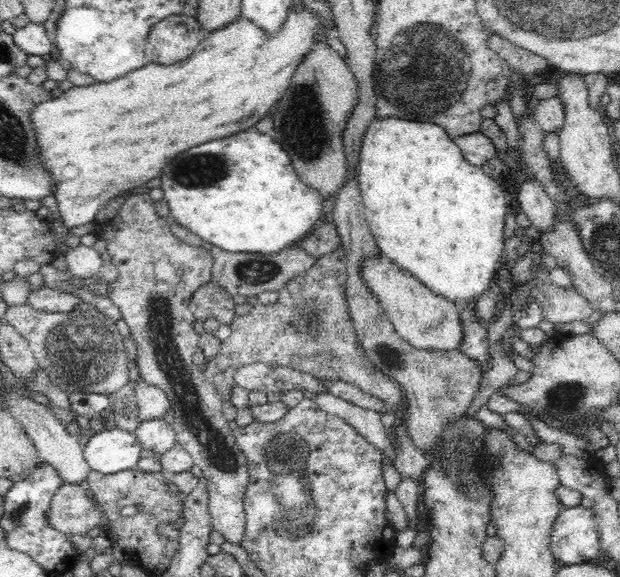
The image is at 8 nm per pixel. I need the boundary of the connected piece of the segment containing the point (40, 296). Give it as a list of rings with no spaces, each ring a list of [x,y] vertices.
[[[38,288],[27,297],[26,306],[44,313],[68,313],[78,310],[80,297],[52,288]]]

